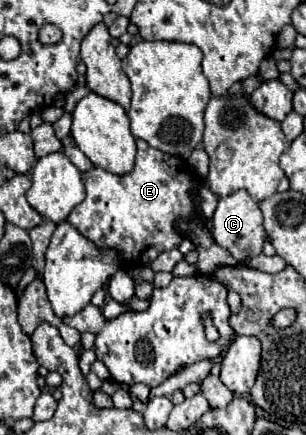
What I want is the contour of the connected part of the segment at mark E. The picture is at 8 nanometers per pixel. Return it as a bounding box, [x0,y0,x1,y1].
[67,140,217,266]

